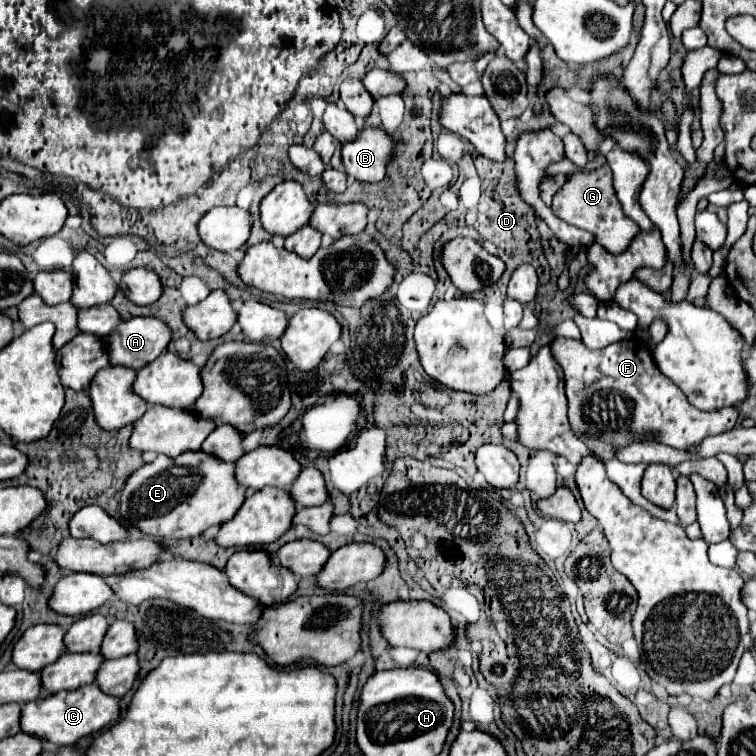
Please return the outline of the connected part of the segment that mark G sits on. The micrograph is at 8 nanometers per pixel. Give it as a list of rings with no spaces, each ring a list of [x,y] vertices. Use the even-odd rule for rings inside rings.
[[[607,163],[593,171],[569,173],[567,181],[553,197],[551,209],[559,219],[567,221],[569,225],[575,225],[579,229],[593,233],[595,241],[599,245],[603,245],[609,253],[625,251],[629,241],[633,239],[633,233],[637,233],[637,229],[639,229],[639,225],[633,219],[625,217],[625,213],[621,211],[621,205],[615,197],[615,189],[613,189],[613,173]]]

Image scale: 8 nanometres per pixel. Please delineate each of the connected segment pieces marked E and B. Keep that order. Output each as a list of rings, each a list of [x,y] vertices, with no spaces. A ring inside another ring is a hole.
[[[185,451],[175,459],[157,455],[153,463],[135,471],[125,481],[119,513],[129,525],[139,527],[147,535],[183,539],[229,521],[243,501],[245,487],[235,479],[235,463],[217,459],[205,451]]]
[[[365,125],[359,135],[343,145],[345,173],[363,183],[377,183],[385,177],[387,163],[393,161],[399,141],[383,127]]]

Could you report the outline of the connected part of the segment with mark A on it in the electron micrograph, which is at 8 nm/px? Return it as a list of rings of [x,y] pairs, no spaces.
[[[133,317],[129,321],[121,321],[115,333],[105,339],[111,363],[121,363],[135,371],[155,361],[169,341],[171,329],[157,317]]]

